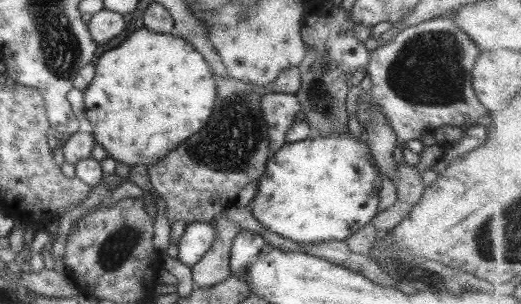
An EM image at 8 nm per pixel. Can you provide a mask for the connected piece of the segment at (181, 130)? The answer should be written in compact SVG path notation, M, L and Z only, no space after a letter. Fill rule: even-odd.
M144 27L130 32L120 46L104 51L96 60L92 80L81 92L84 116L92 127L94 143L102 146L107 157L132 168L160 161L172 151L172 146L176 148L184 138L200 130L212 112L215 90L209 66L206 68L201 54L184 38L174 38L174 33L156 34Z

